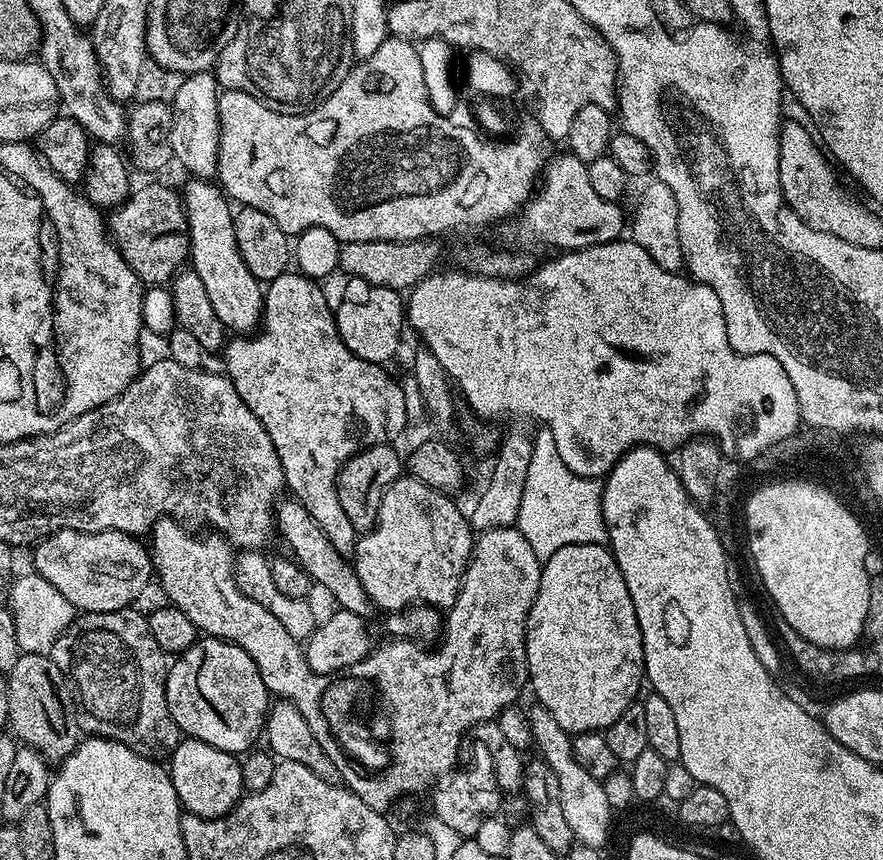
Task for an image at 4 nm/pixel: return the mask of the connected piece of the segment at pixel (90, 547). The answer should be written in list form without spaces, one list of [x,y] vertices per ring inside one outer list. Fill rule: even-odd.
[[[67,528],[44,537],[35,545],[31,567],[81,613],[122,610],[137,603],[148,579],[154,576],[154,561],[149,549],[136,540],[139,539],[135,535],[126,532],[75,532]]]

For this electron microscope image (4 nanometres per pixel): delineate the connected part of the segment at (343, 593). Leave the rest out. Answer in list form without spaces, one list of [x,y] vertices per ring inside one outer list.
[[[284,498],[277,503],[274,509],[274,528],[282,539],[288,543],[291,559],[306,570],[313,585],[325,588],[337,601],[339,607],[350,610],[354,614],[368,618],[374,612],[372,599],[366,594],[362,582],[358,578],[356,569],[351,559],[343,560],[338,549],[332,545],[332,540],[327,536],[325,525],[314,522],[314,518],[295,498]]]

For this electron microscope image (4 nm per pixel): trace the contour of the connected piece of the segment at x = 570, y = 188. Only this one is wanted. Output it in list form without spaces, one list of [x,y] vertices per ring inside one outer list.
[[[571,154],[556,156],[547,161],[546,167],[542,173],[542,179],[538,187],[533,191],[532,197],[528,199],[522,211],[515,217],[516,225],[512,228],[512,236],[516,239],[517,249],[528,250],[524,248],[556,248],[552,250],[575,250],[577,248],[589,248],[598,246],[606,242],[614,242],[621,239],[626,232],[626,216],[620,209],[621,205],[615,200],[602,198],[590,186],[590,174],[588,165],[579,161]]]

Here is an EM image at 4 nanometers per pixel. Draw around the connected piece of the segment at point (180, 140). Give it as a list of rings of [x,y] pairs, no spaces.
[[[211,71],[194,72],[184,76],[178,94],[170,101],[172,121],[170,122],[170,146],[175,163],[181,164],[189,177],[197,180],[209,180],[216,176],[218,166],[218,98],[221,89]]]

